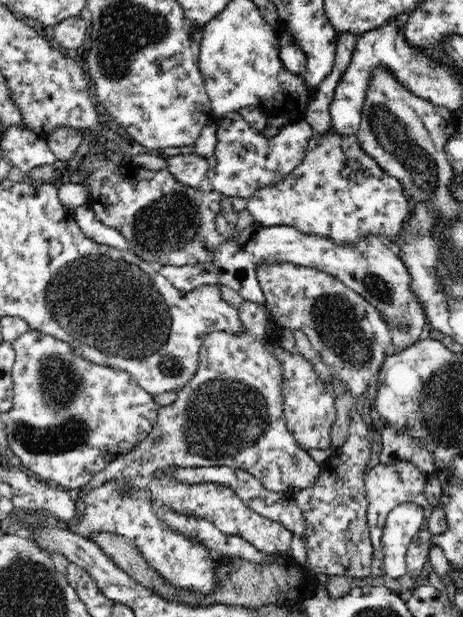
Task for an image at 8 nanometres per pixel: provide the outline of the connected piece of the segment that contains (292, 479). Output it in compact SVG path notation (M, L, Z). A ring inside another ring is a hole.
M244 300L237 309L237 312L238 318L242 321L242 329L236 331L236 333L212 332L206 336L199 353L198 369L196 369L194 377L191 377L186 385L182 385L182 387L176 391L176 398L171 405L159 407L157 421L154 423L152 432L148 435L147 439L142 441L141 445L135 446L133 450L130 450L128 453L117 456L114 461L111 461L106 465L103 471L96 473L96 475L92 477L92 480L85 485L85 488L88 489L88 491L96 489L96 487L100 487L100 485L107 483L108 481L126 480L127 478L135 479L137 476L150 475L164 469L218 466L245 470L247 473L252 474L256 480L259 480L266 489L276 493L282 492L295 495L303 489L308 489L316 485L316 481L318 481L318 477L321 475L322 471L321 464L316 462L315 459L309 455L308 451L302 449L298 442L296 442L296 438L294 438L294 435L287 427L287 420L284 416L283 367L282 362L273 352L274 346L280 346L278 339L283 328L274 319L271 309L266 303L256 303L255 301Z

